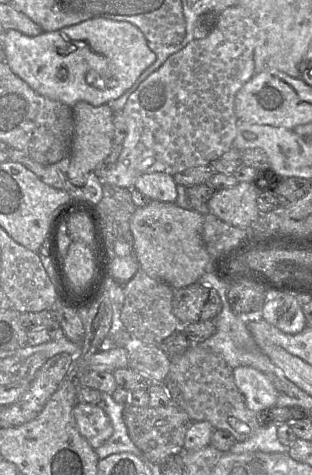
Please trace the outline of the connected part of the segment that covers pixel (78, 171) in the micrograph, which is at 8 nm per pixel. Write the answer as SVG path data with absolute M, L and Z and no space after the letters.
M79 101L73 107L74 134L70 152L68 179L76 186L86 183L88 173L102 163L110 154L114 137L114 112L109 104L92 106L87 102Z

